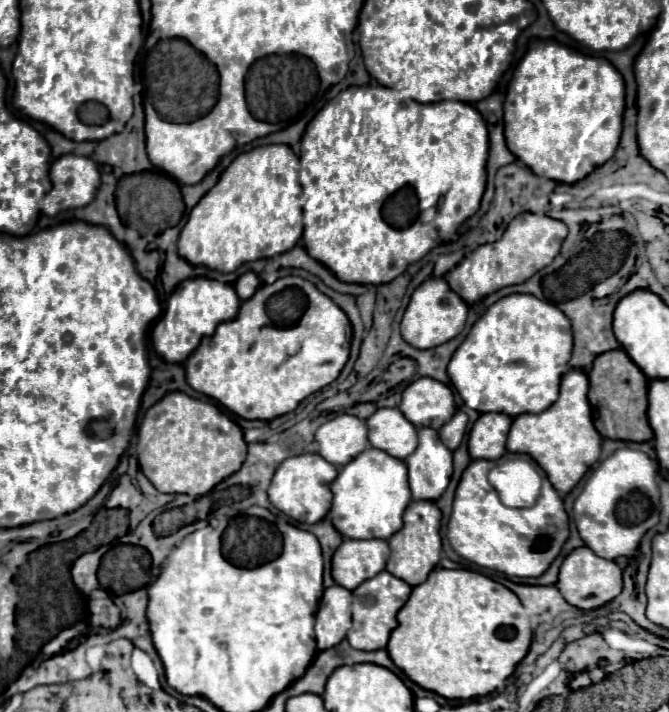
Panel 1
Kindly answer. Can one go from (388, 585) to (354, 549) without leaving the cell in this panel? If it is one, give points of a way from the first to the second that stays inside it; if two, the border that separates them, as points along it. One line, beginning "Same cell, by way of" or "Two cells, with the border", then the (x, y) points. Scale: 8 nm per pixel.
Two cells, with the border (352, 591), (385, 569)

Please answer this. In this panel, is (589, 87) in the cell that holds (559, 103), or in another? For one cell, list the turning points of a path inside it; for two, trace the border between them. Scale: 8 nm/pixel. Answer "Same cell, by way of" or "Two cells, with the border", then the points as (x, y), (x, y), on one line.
Same cell, by way of (576, 98)

